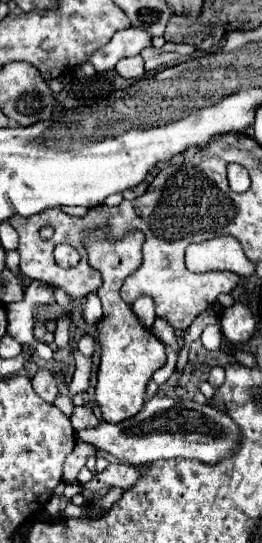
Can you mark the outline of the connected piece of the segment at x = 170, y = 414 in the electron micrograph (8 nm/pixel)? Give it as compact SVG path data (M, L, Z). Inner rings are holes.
M166 394L152 396L144 404L144 412L122 424L100 422L96 428L78 430L76 438L130 464L150 464L162 458L194 458L204 464L218 464L222 458L232 456L236 444L240 444L240 432L228 414L208 404L188 402Z

